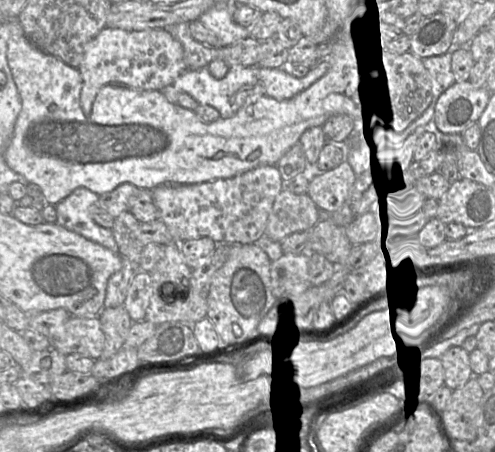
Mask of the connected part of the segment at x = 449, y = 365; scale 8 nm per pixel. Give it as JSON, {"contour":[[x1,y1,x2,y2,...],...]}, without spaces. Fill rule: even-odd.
{"contour":[[462,345,452,346,443,354,445,385,457,389,474,375,470,367,470,353]]}

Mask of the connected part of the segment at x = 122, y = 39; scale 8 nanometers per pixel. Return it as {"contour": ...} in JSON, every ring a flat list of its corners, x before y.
{"contour":[[105,27,88,43,78,70,82,76,82,107,89,113,98,91,105,85,162,91,186,70,186,65,181,43,165,28,128,31]]}

